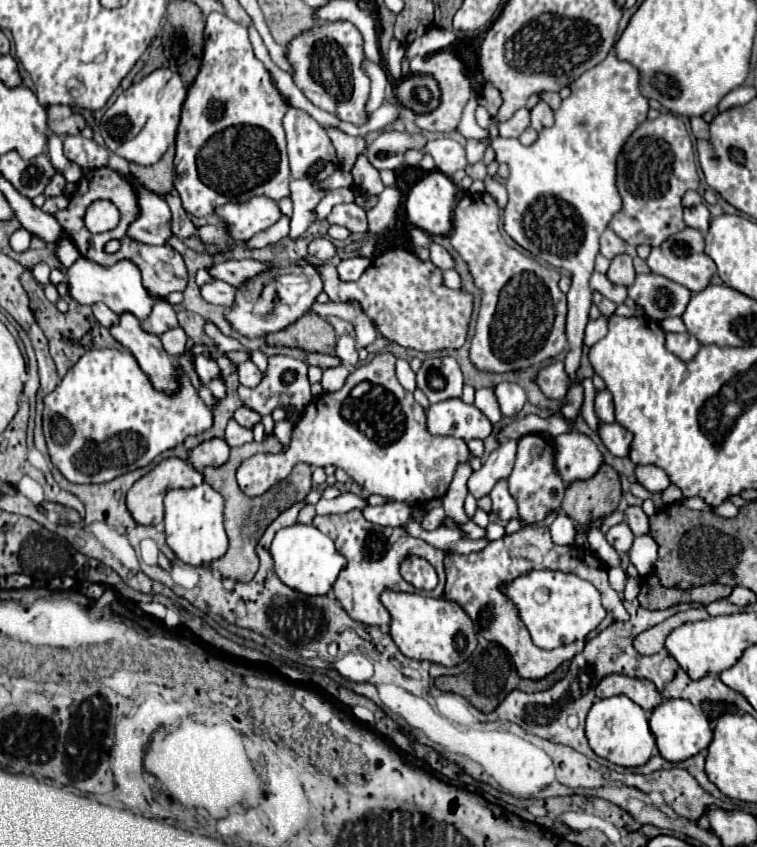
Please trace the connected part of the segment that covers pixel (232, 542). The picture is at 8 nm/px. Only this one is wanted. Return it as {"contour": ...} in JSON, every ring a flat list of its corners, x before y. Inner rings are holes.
{"contour":[[251,442,251,444,245,444,245,446,239,446,239,448,231,448,231,456,229,460,219,466,219,468,205,468,203,476,205,476,205,482,215,488,223,500,225,500,225,512,223,512,223,522,225,522,225,532,227,532,227,538,229,538,229,550,225,552,225,556,217,558,211,562,211,570,219,572,223,578,231,578,231,580,239,580,239,582,251,582,251,578,255,576,257,568,259,568,259,558,255,554,255,546,259,542,259,538,263,536,265,528,287,508,291,508,293,504,297,502,303,502,305,496,309,494,311,490,311,466,307,464,299,464,293,468,293,472,281,480,279,484,275,484,271,490,267,490,263,496,245,496,241,490,239,490,239,484,237,484,237,478,235,478,235,472,239,468,239,462,251,458,253,454,265,450,265,444,257,444,257,442]]}

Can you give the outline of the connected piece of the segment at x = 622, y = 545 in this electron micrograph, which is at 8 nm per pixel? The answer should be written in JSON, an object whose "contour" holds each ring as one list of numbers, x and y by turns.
{"contour":[[619,522,619,524,611,526,605,536,607,536,609,544,619,552,629,552,629,548,633,544,633,538,635,538,635,534,631,532,627,522]]}

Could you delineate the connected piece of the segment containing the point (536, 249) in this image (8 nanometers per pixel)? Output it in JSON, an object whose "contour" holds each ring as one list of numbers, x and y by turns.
{"contour":[[609,54,599,66,583,72,571,84,571,96,563,100,561,108,555,112,555,124,539,132,539,138,531,146,523,146,515,138,495,138,493,150,497,154,497,162,509,164,509,178,507,178,507,194,509,202,503,214,503,228,505,232,533,256,543,258,555,268,569,270,573,274,573,284,567,292,567,358,565,370,573,378,573,386,565,396,567,406,563,406,563,414,567,418,575,418,579,414,583,402,583,386,575,384,575,372,579,368,581,346,583,346,583,332,589,322,589,308,591,308,591,290,589,278,593,272,593,262,599,252,599,236,607,228,609,220,615,212,621,210,621,198,615,190,615,160,623,142,631,136,631,132,647,118,649,104,639,92,639,72,629,62,617,60,615,54]]}

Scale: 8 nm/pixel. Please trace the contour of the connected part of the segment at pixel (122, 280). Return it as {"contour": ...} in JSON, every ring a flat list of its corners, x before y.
{"contour":[[79,258,67,272,67,282,69,282,69,292,79,304,95,304,95,302,105,302,115,314,131,312,139,320,145,320,151,314,151,308,163,300,159,296,151,296,147,288,141,282,141,272,131,260,119,260,113,266,101,266,93,260]]}

